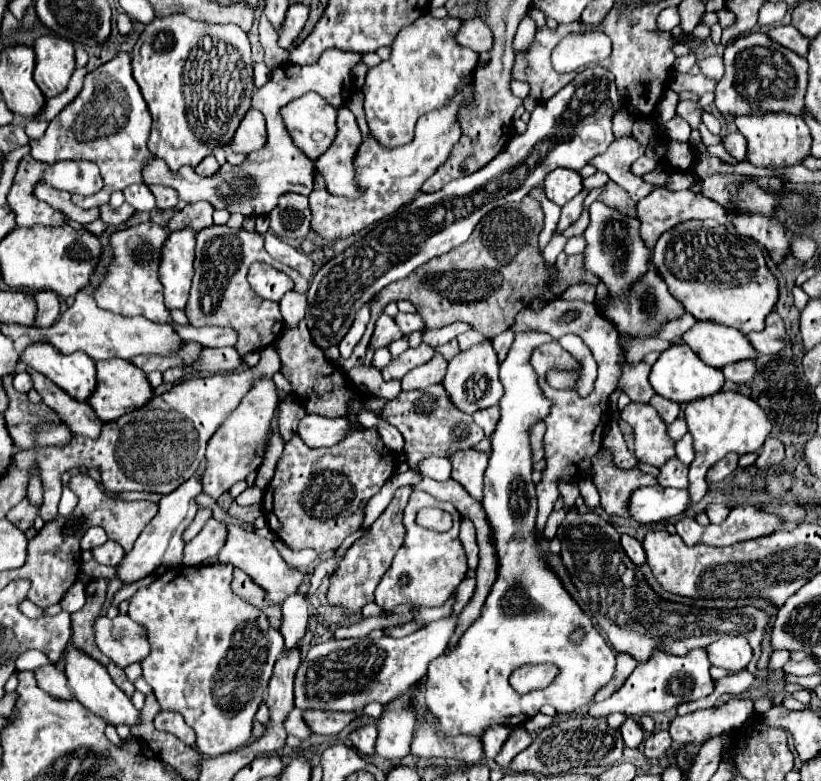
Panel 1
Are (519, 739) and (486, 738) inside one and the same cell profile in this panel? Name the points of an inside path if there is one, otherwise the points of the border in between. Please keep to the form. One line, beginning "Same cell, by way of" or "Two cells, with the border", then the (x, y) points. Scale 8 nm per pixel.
Two cells, with the border (492, 762), (494, 758), (501, 752), (501, 747), (503, 747), (505, 741), (508, 740), (509, 733), (511, 732), (510, 728)

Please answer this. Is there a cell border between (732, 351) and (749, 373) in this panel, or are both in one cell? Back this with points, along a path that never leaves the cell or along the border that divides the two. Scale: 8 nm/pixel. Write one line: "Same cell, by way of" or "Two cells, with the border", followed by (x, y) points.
Two cells, with the border (722, 370), (723, 367), (726, 367), (731, 363), (738, 363), (739, 361), (746, 360), (754, 360)

